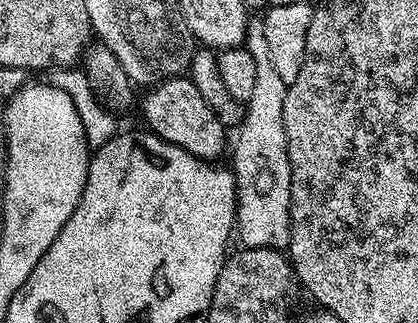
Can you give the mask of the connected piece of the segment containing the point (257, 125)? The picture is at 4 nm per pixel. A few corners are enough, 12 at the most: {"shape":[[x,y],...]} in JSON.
{"shape":[[260,71],[233,138],[236,237],[290,243],[287,85]]}

